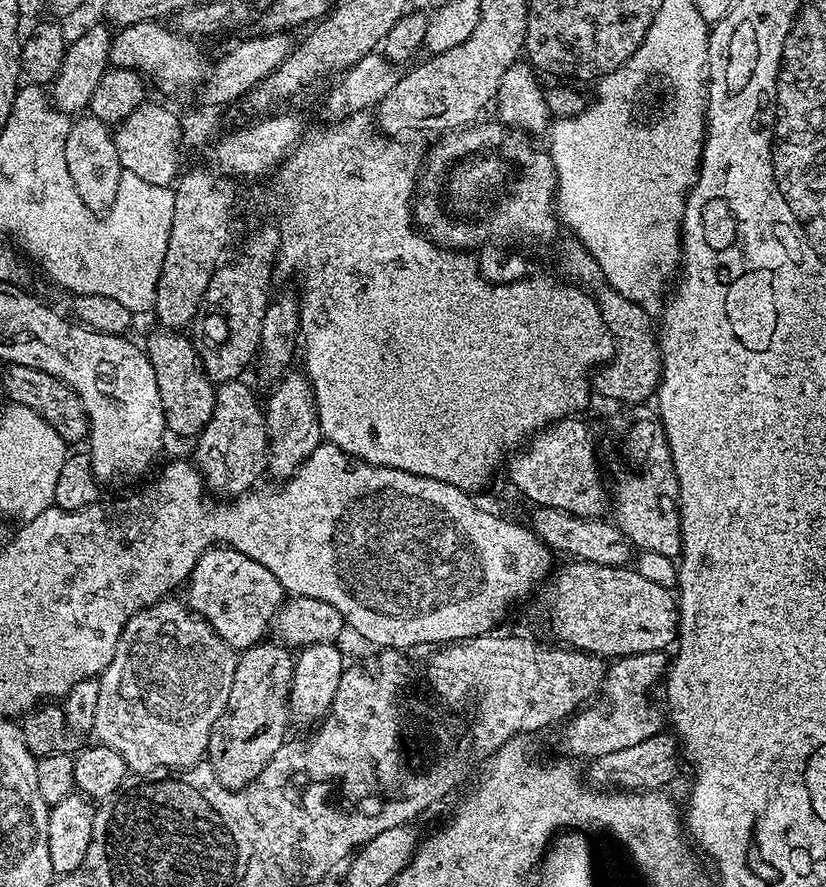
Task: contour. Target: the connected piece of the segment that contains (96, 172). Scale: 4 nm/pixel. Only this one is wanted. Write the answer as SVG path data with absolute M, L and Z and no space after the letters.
M91 114L77 117L72 123L69 137L66 138L66 166L69 167L70 178L87 208L99 214L110 210L119 194L123 172L111 127Z

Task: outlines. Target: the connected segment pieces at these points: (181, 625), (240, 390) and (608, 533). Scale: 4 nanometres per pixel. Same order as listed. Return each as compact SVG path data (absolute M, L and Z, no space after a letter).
M165 598L159 600L156 604L152 604L148 608L143 608L126 622L126 626L122 630L122 634L118 638L118 646L114 650L114 658L106 666L106 670L101 672L98 679L100 689L98 690L98 718L94 718L94 726L92 732L95 739L101 744L110 746L110 750L118 750L118 754L122 754L122 758L128 766L129 773L136 772L152 772L148 774L156 774L159 768L180 768L179 770L187 770L205 759L210 736L214 730L214 722L218 722L218 718L222 714L222 710L226 710L228 699L230 698L230 686L234 686L234 670L238 659L237 649L223 640L223 638L212 629L211 624L207 620L203 620L196 612L188 607L187 603L180 604L176 598Z
M243 379L221 383L216 388L216 409L205 428L195 437L194 463L213 497L235 498L244 495L266 472L268 462L268 421L265 409L244 385Z
M536 508L533 511L530 527L537 537L552 551L570 554L572 558L583 563L611 568L627 567L634 558L634 549L620 532L615 523L604 518L582 519L581 516L571 515L569 512L556 508Z

